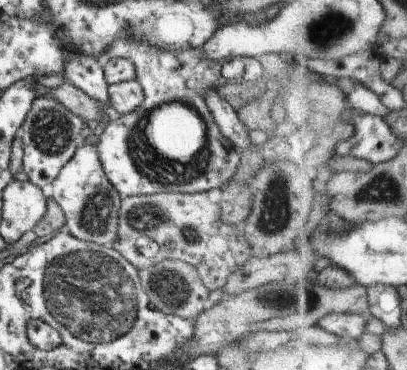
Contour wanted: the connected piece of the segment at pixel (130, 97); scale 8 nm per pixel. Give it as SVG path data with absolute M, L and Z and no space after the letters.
M135 79L110 85L108 90L108 107L113 115L131 113L145 99L143 88Z

